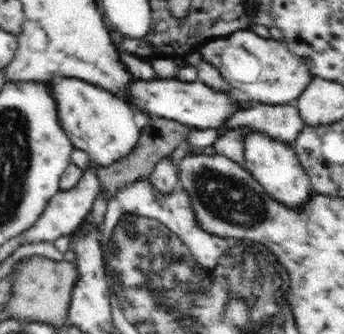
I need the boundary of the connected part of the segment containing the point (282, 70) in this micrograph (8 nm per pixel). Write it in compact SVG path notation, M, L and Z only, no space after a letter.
M250 28L214 37L200 47L199 53L204 61L218 68L222 77L232 87L244 91L254 104L294 103L313 77L303 60L288 51L282 41L258 36Z

